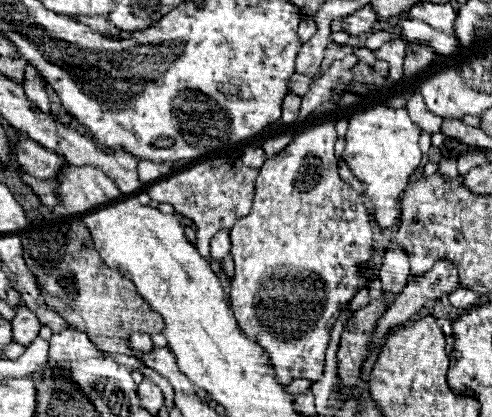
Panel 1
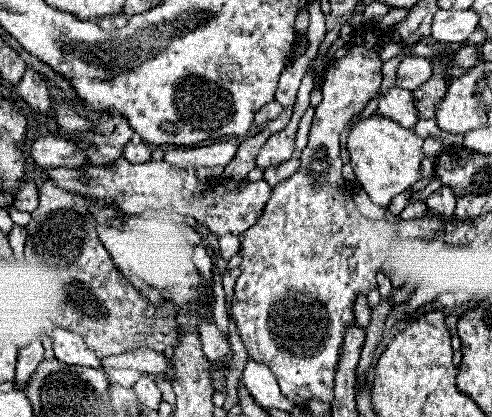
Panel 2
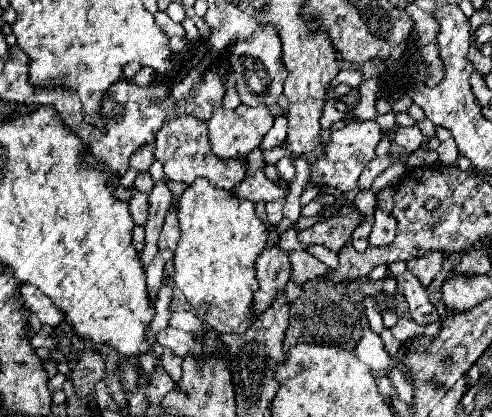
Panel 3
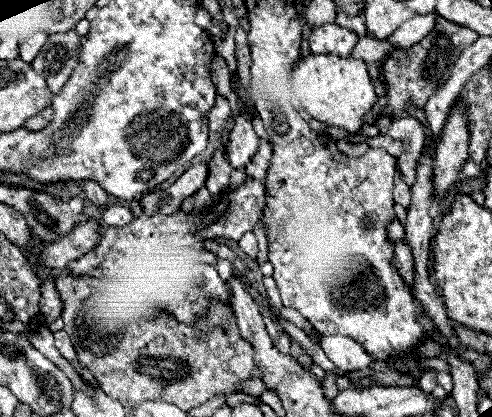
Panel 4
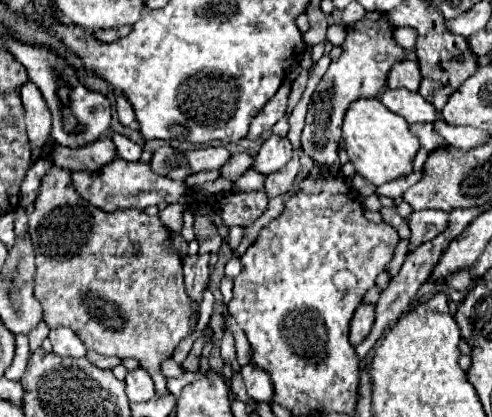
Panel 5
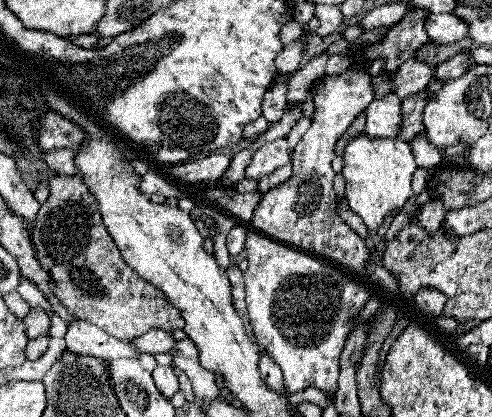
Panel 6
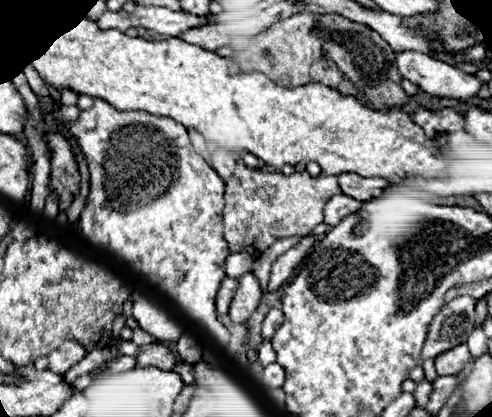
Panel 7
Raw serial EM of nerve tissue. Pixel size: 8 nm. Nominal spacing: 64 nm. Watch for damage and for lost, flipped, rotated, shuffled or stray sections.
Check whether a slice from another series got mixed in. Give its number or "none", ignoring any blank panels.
3

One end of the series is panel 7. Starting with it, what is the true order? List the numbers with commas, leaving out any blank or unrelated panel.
7, 1, 6, 2, 4, 5

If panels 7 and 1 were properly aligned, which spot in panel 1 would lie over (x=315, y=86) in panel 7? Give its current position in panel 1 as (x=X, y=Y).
(x=103, y=259)

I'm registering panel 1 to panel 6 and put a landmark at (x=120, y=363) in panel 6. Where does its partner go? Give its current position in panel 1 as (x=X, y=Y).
(x=103, y=368)

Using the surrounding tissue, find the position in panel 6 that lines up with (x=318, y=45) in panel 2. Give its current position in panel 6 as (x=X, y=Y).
(x=305, y=62)

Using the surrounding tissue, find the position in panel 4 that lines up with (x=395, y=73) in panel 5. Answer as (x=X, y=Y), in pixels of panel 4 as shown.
(x=307, y=17)

